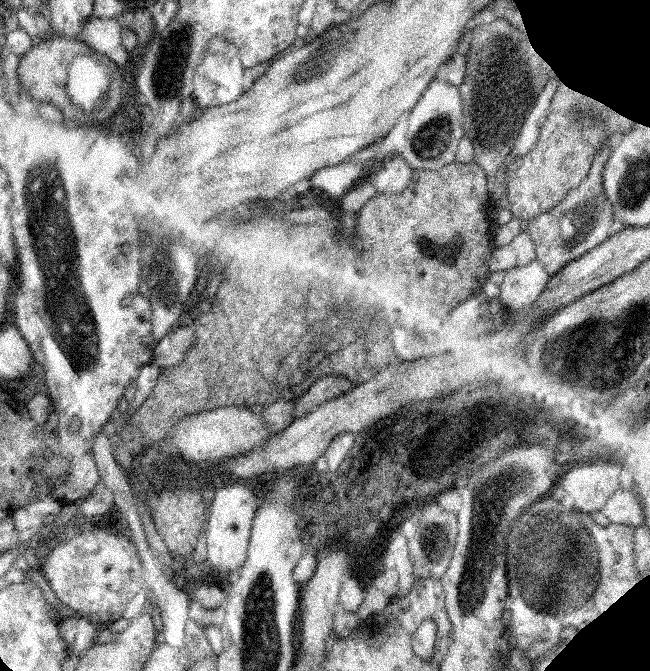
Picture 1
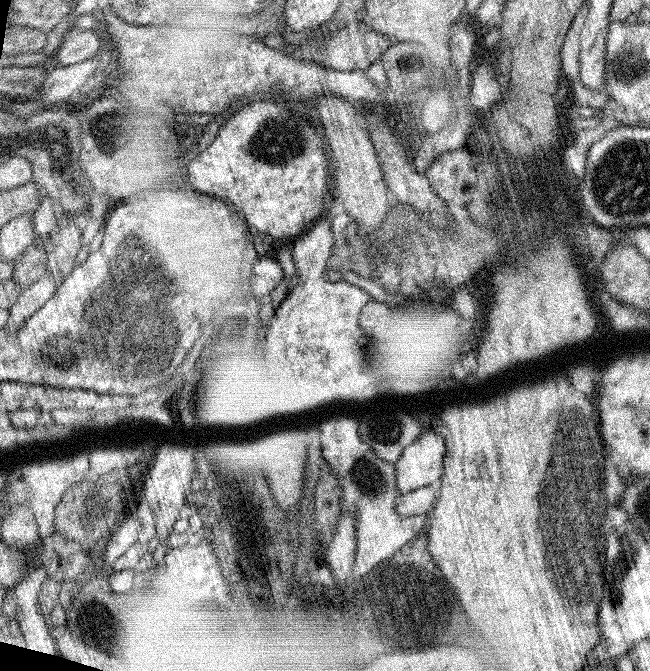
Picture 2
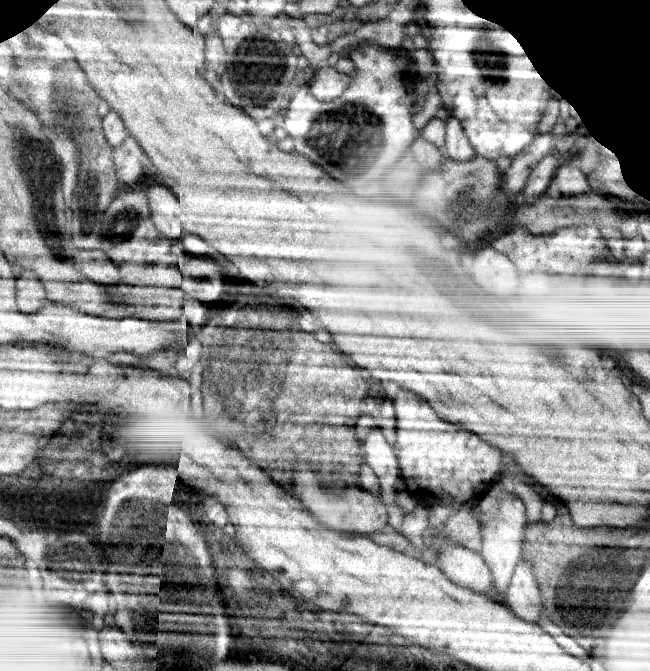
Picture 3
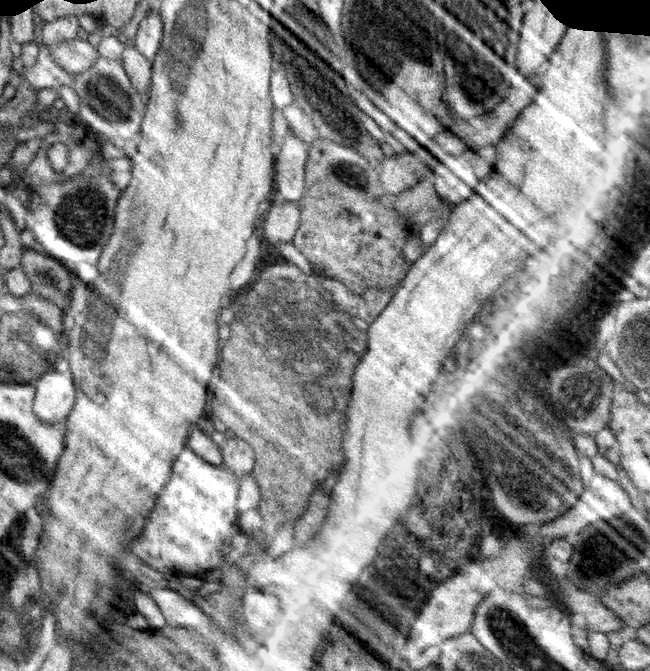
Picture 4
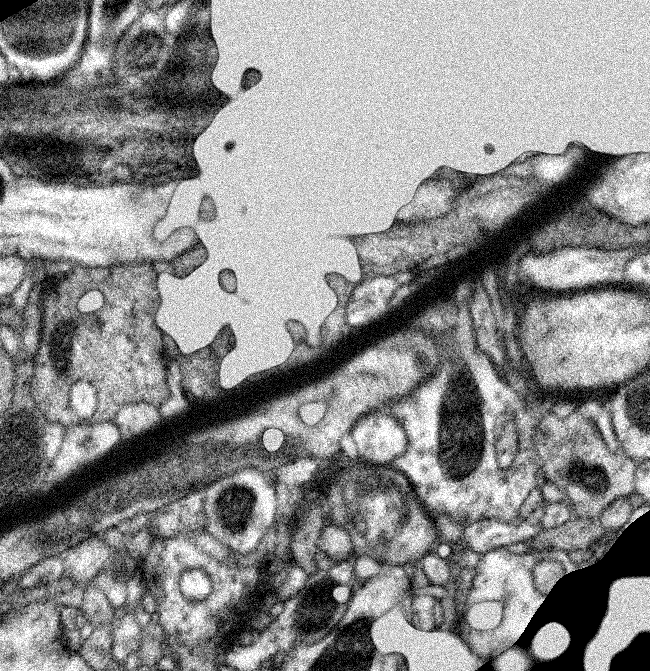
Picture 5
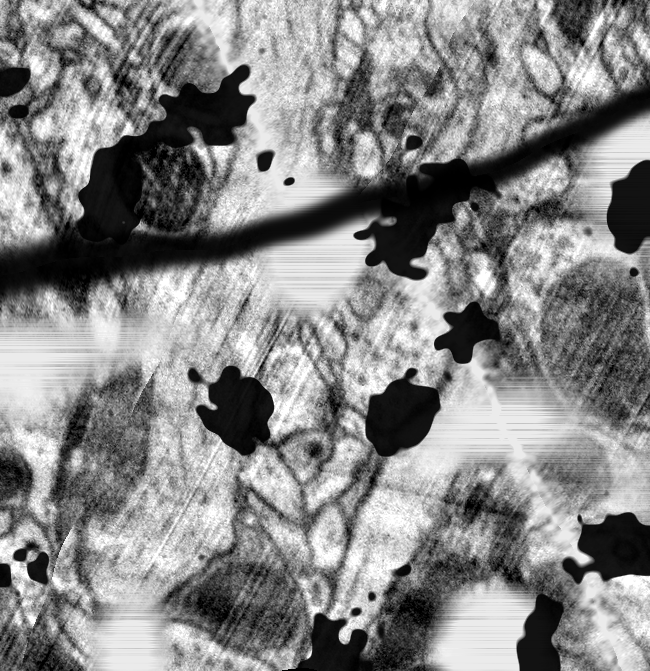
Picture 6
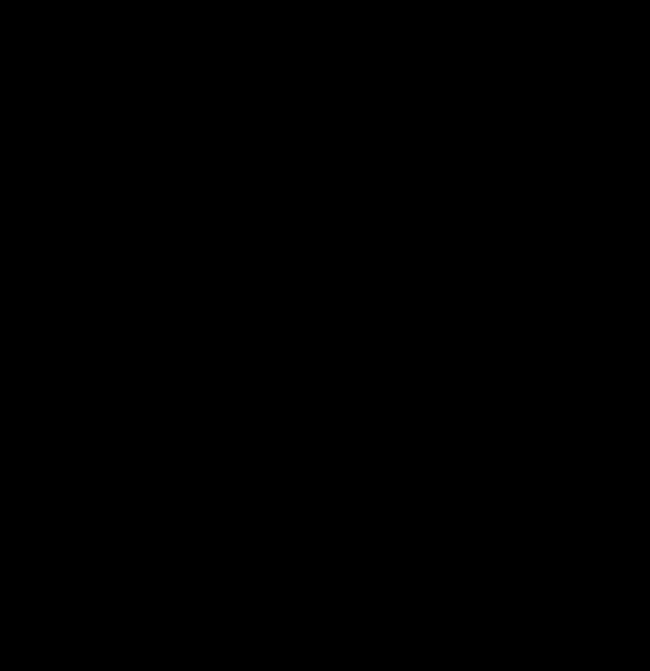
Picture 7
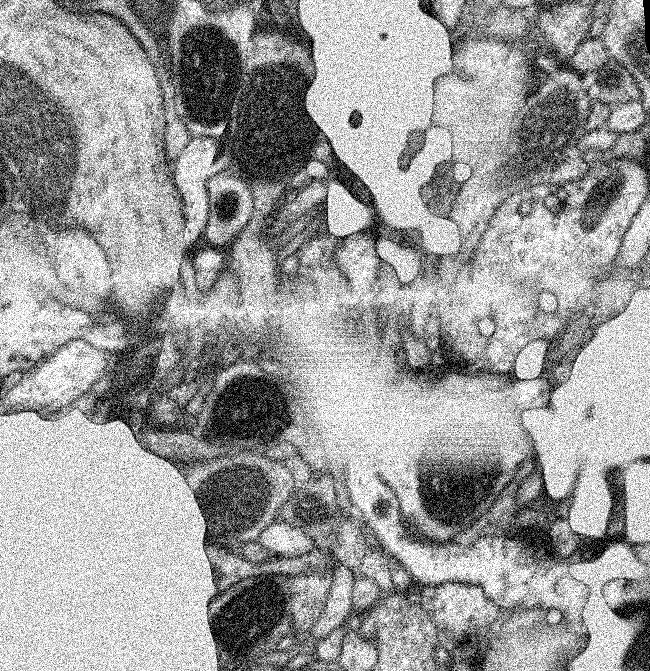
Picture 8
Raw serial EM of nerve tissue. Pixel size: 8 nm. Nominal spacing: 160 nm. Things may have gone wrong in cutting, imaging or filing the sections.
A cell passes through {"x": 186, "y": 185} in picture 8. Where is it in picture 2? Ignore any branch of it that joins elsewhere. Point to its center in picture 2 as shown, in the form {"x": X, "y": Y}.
{"x": 421, "y": 462}

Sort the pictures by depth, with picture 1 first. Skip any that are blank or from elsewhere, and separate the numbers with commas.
1, 5, 4, 3, 6, 2, 8

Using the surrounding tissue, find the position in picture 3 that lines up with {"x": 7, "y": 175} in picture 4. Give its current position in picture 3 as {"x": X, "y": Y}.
{"x": 383, "y": 67}

